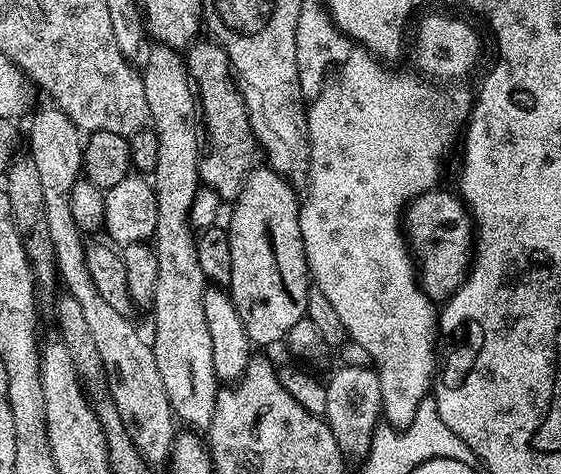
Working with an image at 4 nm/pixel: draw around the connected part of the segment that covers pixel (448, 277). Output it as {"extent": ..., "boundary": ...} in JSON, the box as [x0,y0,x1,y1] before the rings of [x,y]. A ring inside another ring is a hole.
{"extent":[403,190,475,301],"boundary":[[[454,190],[421,193],[405,208],[403,227],[417,268],[417,278],[432,301],[446,301],[467,279],[475,249],[475,225],[466,203]]]}

